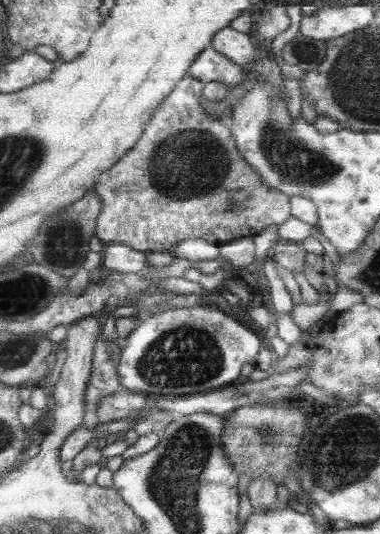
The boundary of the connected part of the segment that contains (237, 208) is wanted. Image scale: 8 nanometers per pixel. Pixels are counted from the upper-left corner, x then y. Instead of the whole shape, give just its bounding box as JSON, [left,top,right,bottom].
[94,75,292,252]

